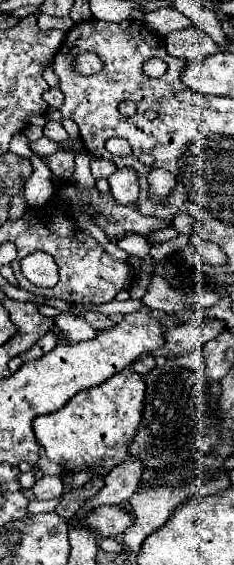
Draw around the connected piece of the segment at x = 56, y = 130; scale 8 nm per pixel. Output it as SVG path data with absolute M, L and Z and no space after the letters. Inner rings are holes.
M49 120L49 122L47 122L47 134L49 134L49 138L51 138L53 142L57 142L57 144L65 144L65 142L69 140L69 136L67 136L65 128L61 126L61 122Z

